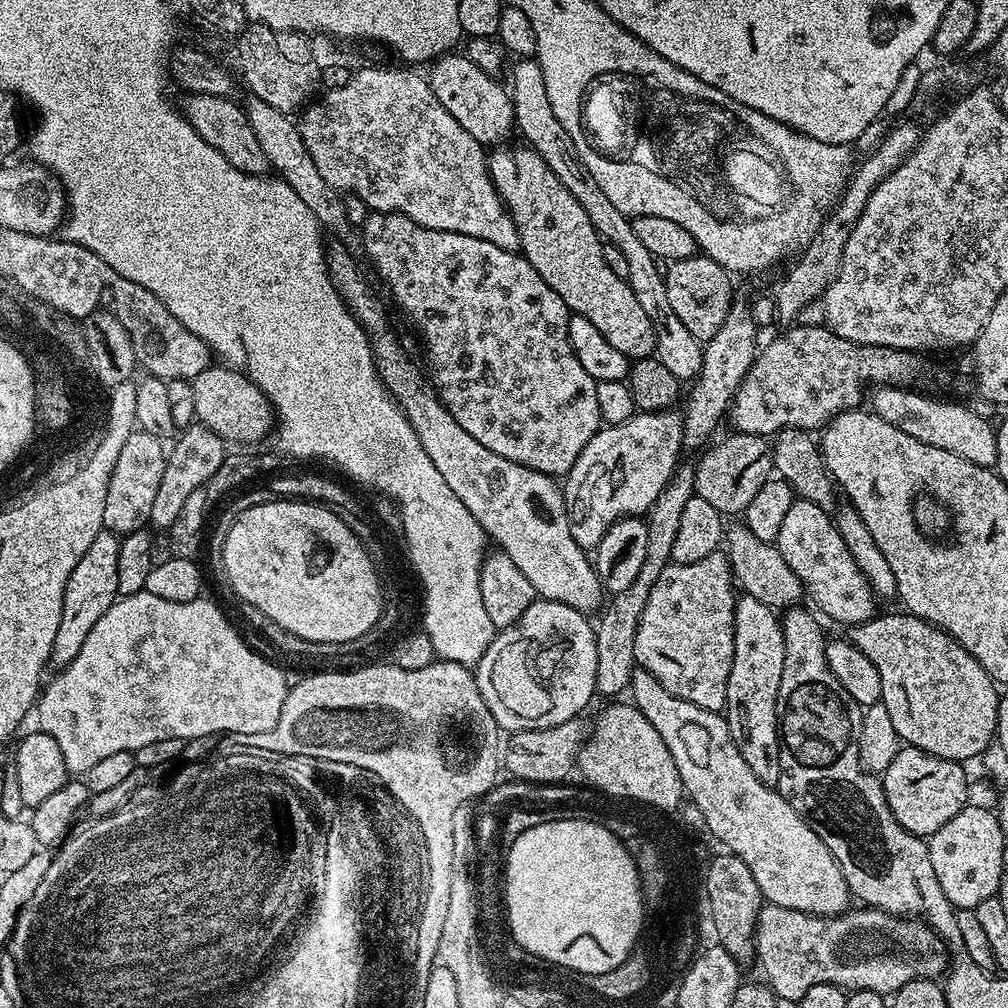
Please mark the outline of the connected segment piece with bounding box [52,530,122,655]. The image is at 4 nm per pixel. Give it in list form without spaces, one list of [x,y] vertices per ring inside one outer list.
[[[102,530],[94,542],[90,542],[90,550],[78,558],[78,566],[74,566],[74,574],[70,574],[70,582],[66,582],[66,594],[62,600],[62,622],[58,626],[58,635],[54,637],[52,652],[75,652],[82,650],[82,642],[86,642],[86,634],[94,630],[94,622],[110,610],[110,606],[115,604],[120,591],[118,590],[118,554],[120,550],[121,537],[117,533]]]

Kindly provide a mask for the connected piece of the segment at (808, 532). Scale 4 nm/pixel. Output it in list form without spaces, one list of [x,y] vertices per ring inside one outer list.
[[[793,499],[790,511],[782,522],[782,530],[778,530],[775,545],[780,549],[782,558],[786,558],[786,566],[790,566],[800,579],[803,591],[812,595],[813,602],[830,619],[855,626],[877,615],[876,592],[862,570],[858,570],[858,562],[854,562],[850,550],[846,550],[846,542],[842,542],[842,534],[838,534],[835,519],[814,506],[814,502]]]

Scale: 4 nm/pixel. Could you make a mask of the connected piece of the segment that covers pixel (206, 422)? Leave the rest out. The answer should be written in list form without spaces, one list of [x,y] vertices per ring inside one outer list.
[[[213,366],[202,370],[202,374],[194,377],[190,383],[194,390],[196,420],[205,428],[214,430],[214,434],[221,436],[229,445],[256,444],[273,435],[272,403],[243,372],[227,366]]]

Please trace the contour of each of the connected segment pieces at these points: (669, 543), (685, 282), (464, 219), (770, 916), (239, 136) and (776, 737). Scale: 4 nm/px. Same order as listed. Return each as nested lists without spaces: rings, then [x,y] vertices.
[[[681,463],[675,469],[671,483],[667,484],[657,500],[646,512],[646,559],[642,562],[642,570],[638,570],[638,578],[627,590],[615,593],[607,601],[608,612],[601,611],[600,625],[595,625],[596,649],[598,650],[598,670],[595,671],[596,690],[599,695],[612,696],[624,689],[627,689],[632,677],[632,670],[635,665],[634,656],[634,634],[638,628],[642,610],[646,604],[646,598],[650,596],[652,584],[658,582],[658,574],[672,560],[674,548],[674,537],[678,534],[678,521],[682,518],[682,509],[686,502],[694,495],[695,467],[691,463]]]
[[[703,254],[671,261],[665,269],[664,285],[674,314],[701,344],[707,343],[724,322],[733,299],[731,275],[720,263]]]
[[[360,68],[357,72],[355,69],[349,75],[346,86],[327,89],[323,93],[324,100],[318,102],[316,100],[303,109],[304,117],[299,117],[298,127],[302,134],[302,142],[306,144],[306,150],[310,150],[310,158],[314,158],[314,166],[318,166],[318,174],[322,174],[322,178],[331,188],[341,193],[353,192],[362,203],[369,204],[372,212],[397,212],[432,230],[470,234],[470,238],[482,238],[486,242],[494,242],[494,246],[502,246],[502,250],[517,251],[520,247],[520,235],[516,233],[516,223],[508,213],[504,201],[496,193],[496,187],[492,185],[492,178],[488,175],[485,145],[470,138],[470,134],[466,134],[466,130],[462,130],[458,122],[454,122],[454,118],[442,106],[442,102],[434,98],[432,87],[428,85],[423,75],[415,76],[414,73],[407,72],[412,70],[404,68]]]
[[[765,903],[756,923],[754,956],[760,959],[767,987],[781,1001],[792,1002],[799,1002],[810,986],[819,984],[894,994],[906,982],[943,977],[950,967],[948,945],[927,923],[867,906],[839,916],[814,916]]]
[[[191,93],[184,96],[182,115],[190,122],[190,126],[203,140],[210,142],[230,166],[242,170],[247,176],[267,177],[270,165],[262,146],[258,146],[258,138],[254,138],[254,130],[250,130],[250,122],[246,118],[243,107],[235,104],[228,96],[214,94]]]
[[[741,595],[734,610],[734,662],[726,682],[723,711],[734,746],[746,758],[746,766],[769,786],[780,783],[780,725],[776,723],[776,703],[783,661],[784,632],[777,613],[758,602],[758,598]]]

